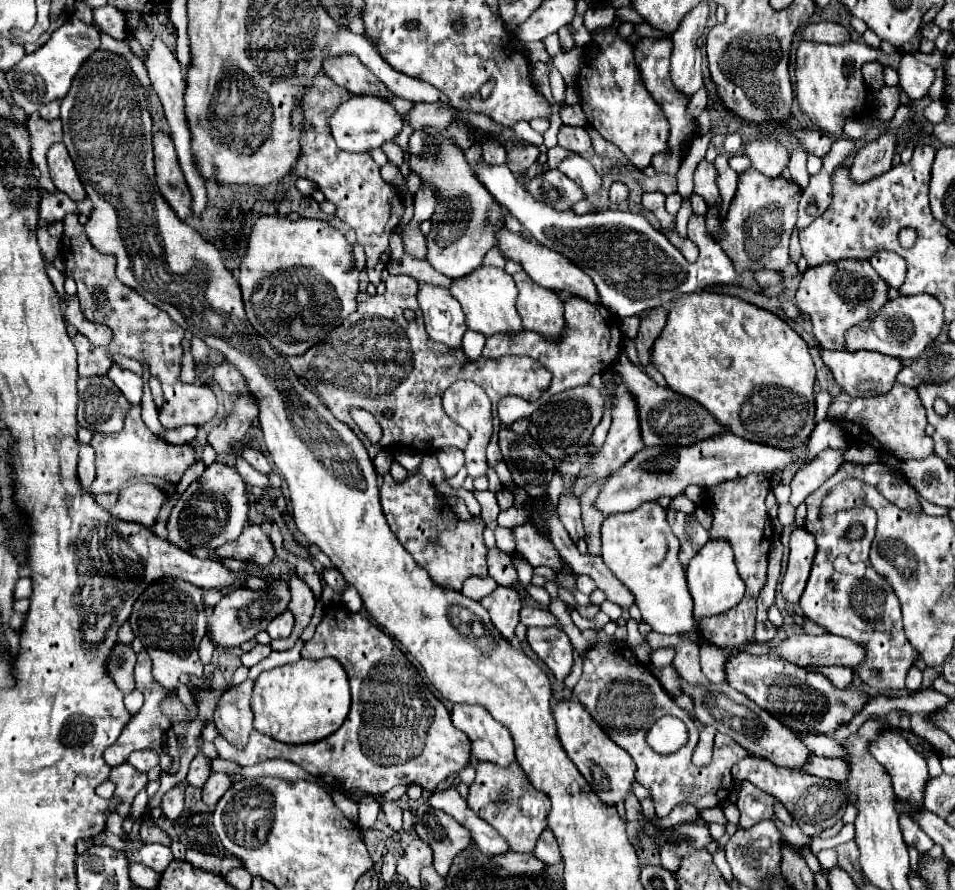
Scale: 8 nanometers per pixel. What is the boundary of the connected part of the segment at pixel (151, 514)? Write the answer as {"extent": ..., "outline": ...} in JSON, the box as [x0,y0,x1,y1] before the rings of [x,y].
{"extent":[109,482,165,528],"outline":[[[133,482],[121,490],[115,506],[109,508],[109,514],[121,522],[135,522],[149,528],[155,524],[163,502],[165,494],[159,488],[145,482]]]}

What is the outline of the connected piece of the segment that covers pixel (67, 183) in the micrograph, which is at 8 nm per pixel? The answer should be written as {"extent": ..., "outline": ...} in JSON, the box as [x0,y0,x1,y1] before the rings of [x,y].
{"extent":[47,142,85,202],"outline":[[[61,142],[53,144],[47,152],[47,162],[49,162],[51,180],[57,186],[57,190],[65,192],[75,202],[81,202],[85,198],[85,188],[79,182],[79,176],[75,172],[73,160],[69,158],[69,152],[67,152],[65,144],[61,144]]]}

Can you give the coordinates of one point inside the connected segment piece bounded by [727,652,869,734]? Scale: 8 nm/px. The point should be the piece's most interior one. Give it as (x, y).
(806, 701)

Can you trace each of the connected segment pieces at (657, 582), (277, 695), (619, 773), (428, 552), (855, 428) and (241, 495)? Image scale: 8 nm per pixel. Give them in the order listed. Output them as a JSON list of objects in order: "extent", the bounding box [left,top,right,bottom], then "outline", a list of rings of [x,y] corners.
[{"extent":[601,502,697,634],"outline":[[[645,502],[633,512],[607,516],[601,526],[601,542],[605,564],[635,594],[635,604],[641,610],[643,622],[659,634],[697,632],[685,568],[677,558],[679,540],[671,532],[665,510],[657,502]]]},{"extent":[251,656,351,744],"outline":[[[329,656],[321,660],[299,658],[293,664],[261,672],[255,680],[251,700],[255,730],[285,744],[303,744],[327,738],[345,722],[349,706],[351,694],[347,674],[343,666]]]},{"extent":[553,700,635,804],"outline":[[[561,700],[553,706],[553,718],[557,724],[557,736],[571,758],[571,762],[577,766],[577,770],[583,774],[583,778],[589,782],[591,790],[607,804],[617,804],[619,800],[625,800],[625,796],[631,792],[631,784],[635,780],[635,764],[631,756],[613,744],[609,736],[605,736],[605,730],[589,716],[589,710],[583,704],[577,704],[577,700]]]},{"extent":[381,474,487,590],"outline":[[[385,474],[381,506],[391,532],[403,548],[411,552],[415,562],[429,572],[435,584],[461,590],[469,576],[487,576],[487,548],[483,544],[485,522],[481,516],[459,520],[423,474],[409,474],[403,482],[395,482],[391,474]]]},{"extent":[827,384,933,460],"outline":[[[894,384],[886,394],[857,398],[849,398],[845,392],[841,392],[829,406],[827,418],[839,422],[847,434],[855,438],[853,442],[865,442],[877,450],[891,452],[899,460],[925,460],[933,454],[933,440],[925,434],[925,408],[914,387]]]},{"extent":[167,462,247,560],"outline":[[[213,462],[209,468],[205,468],[203,476],[191,482],[177,500],[167,522],[167,540],[181,550],[205,560],[219,546],[239,538],[239,534],[247,526],[247,510],[247,484],[241,474],[227,464]]]}]

